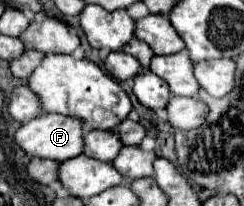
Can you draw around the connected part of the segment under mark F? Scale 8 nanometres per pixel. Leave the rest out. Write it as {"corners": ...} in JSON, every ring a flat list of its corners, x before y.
{"corners":[[40,115,16,131,16,143,30,155,66,161,84,151,84,123,70,115]]}

